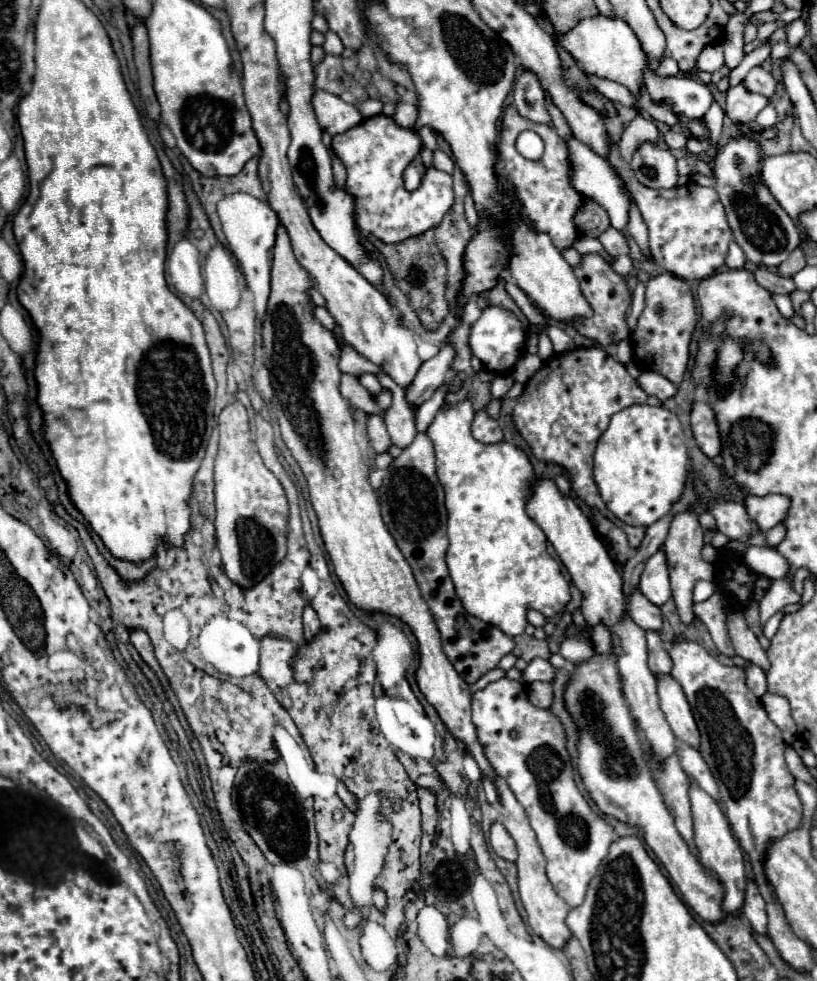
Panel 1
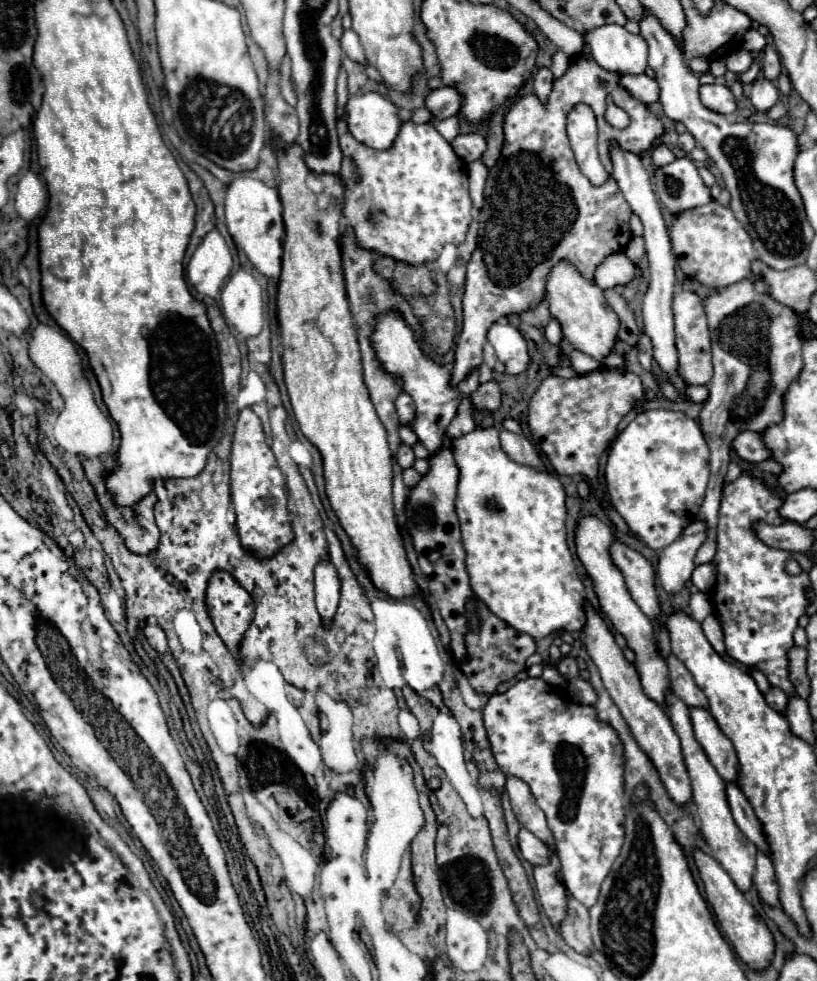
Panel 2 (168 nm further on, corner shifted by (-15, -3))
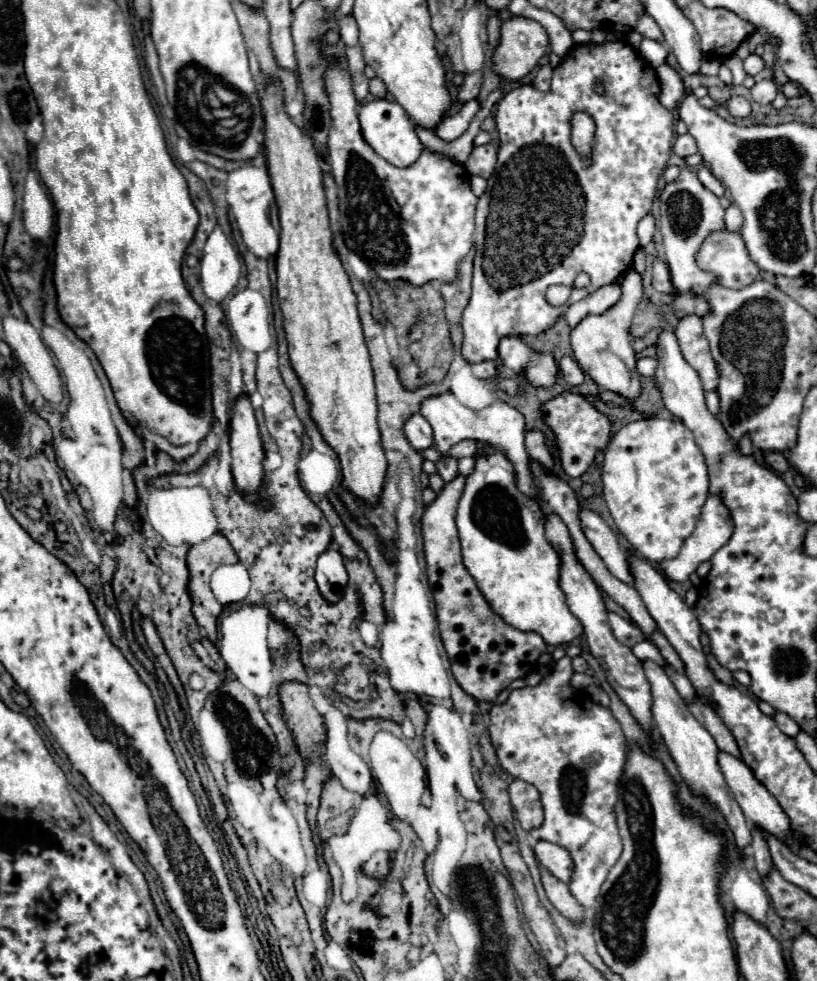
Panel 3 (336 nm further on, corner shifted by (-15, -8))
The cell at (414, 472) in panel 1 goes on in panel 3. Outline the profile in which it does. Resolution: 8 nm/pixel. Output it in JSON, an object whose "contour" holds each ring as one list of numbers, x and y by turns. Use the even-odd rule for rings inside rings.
{"contour":[[464,476,448,482,438,498,426,506,422,516,422,536,424,554,428,566,428,582,432,586,438,628,448,652,452,674,460,688,476,700,494,702,498,692,508,688,516,678,524,678,536,668,542,652,546,652,546,642,536,632,522,632,506,624,498,614,492,612,490,604,484,600,470,572,462,564,460,540,456,530,456,508,464,492]]}

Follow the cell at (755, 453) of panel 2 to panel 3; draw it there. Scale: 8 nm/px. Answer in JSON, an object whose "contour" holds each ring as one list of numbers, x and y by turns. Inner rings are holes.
{"contour":[[766,452,764,454,764,460,776,470,776,472,786,472,788,468,790,468,790,464,788,464,788,460,786,460,786,456,784,454,780,454,780,452]]}

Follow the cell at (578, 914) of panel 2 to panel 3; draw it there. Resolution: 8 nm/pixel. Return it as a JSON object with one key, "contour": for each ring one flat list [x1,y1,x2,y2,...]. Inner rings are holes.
{"contour":[[540,866,540,876,542,876,542,884,544,890,550,898,550,902,572,922,580,922,584,918,584,908,576,902,576,898,570,894,568,884,564,884,562,880,556,880,556,876,552,876,544,866]]}

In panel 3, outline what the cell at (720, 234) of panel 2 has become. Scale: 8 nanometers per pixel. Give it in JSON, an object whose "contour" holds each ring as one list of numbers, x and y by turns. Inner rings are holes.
{"contour":[[718,230,712,232,698,252,698,266,714,272,720,278,720,286,744,288,752,284,760,268,750,260,746,244,740,234]]}

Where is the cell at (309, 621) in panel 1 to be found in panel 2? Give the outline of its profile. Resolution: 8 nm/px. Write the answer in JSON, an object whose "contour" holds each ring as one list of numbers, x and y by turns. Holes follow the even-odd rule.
{"contour":[[320,561,316,565,314,585,316,585,316,609,322,617,322,623,330,625,340,599,340,579,330,561]]}

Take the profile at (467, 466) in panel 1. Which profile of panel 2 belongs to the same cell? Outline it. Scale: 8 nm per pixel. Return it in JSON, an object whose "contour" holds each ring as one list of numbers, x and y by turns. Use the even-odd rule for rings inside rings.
{"contour":[[474,429,462,437,452,437,452,453,460,469,456,513,466,549,466,569,474,593,486,607,516,631,542,639,554,631,580,631,586,623,584,585,576,573,566,541,564,487,556,475,512,461,500,447,498,429]]}

